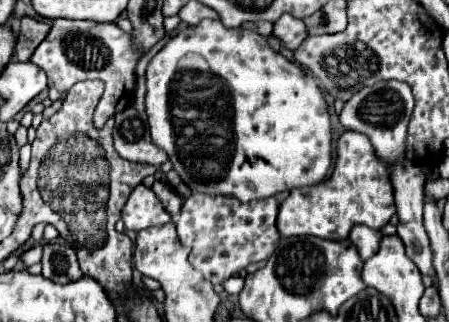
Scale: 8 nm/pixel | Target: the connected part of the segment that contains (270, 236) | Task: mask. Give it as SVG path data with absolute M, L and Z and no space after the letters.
M192 194L186 198L180 216L174 218L178 238L184 246L190 246L192 266L212 284L220 284L226 278L238 274L252 262L268 260L272 250L280 242L276 230L278 202L266 198L254 204L240 204L236 198L212 198L208 194Z

